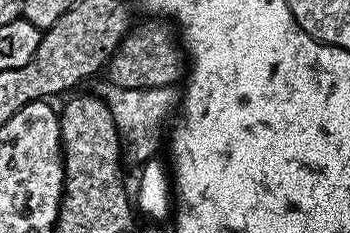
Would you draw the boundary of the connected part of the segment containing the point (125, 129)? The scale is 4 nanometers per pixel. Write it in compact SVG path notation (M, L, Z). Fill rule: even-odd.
M101 80L94 90L99 98L106 100L107 108L114 117L116 129L119 130L121 139L126 140L122 154L125 165L138 168L148 163L157 155L156 150L159 142L161 145L162 136L160 140L158 130L161 128L162 122L165 119L166 122L179 107L179 91L174 86L130 90L126 87L114 86L107 80Z

